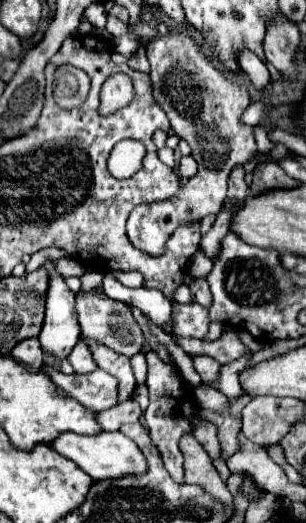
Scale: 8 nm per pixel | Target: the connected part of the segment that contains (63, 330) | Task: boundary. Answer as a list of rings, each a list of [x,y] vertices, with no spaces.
[[[45,261],[43,267],[49,271],[49,293],[43,329],[39,333],[41,347],[55,359],[65,359],[79,341],[77,313],[73,309],[73,293],[65,285],[63,277],[53,269],[53,261]]]

